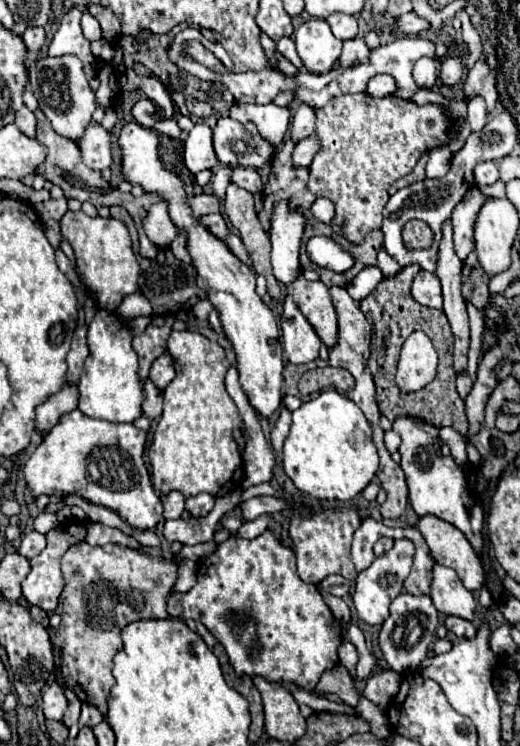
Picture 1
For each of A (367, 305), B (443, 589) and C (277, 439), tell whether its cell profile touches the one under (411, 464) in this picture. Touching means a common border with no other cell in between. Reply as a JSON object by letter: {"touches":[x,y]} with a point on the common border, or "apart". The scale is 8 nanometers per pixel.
{"A":{"touches":[418,418]},"B":"apart","C":"apart"}

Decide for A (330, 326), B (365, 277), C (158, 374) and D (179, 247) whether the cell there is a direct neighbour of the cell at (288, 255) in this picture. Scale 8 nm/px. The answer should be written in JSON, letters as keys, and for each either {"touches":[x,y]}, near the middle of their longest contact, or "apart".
{"A":{"touches":[294,279]},"B":"apart","C":"apart","D":"apart"}

